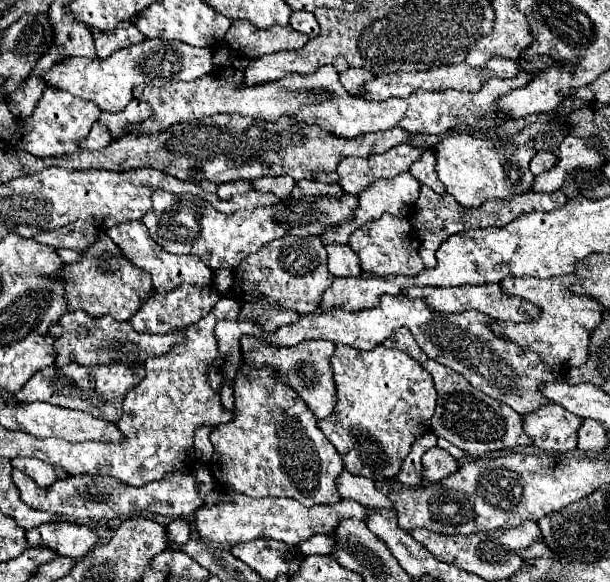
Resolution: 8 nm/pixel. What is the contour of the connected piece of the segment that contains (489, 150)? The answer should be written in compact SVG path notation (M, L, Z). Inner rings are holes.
M452 134L436 144L436 152L436 172L440 182L446 186L446 192L466 208L476 208L492 198L512 198L516 194L524 194L534 180L534 174L528 170L528 164L536 154L534 144L510 146L510 142L502 136L482 140L472 134Z

